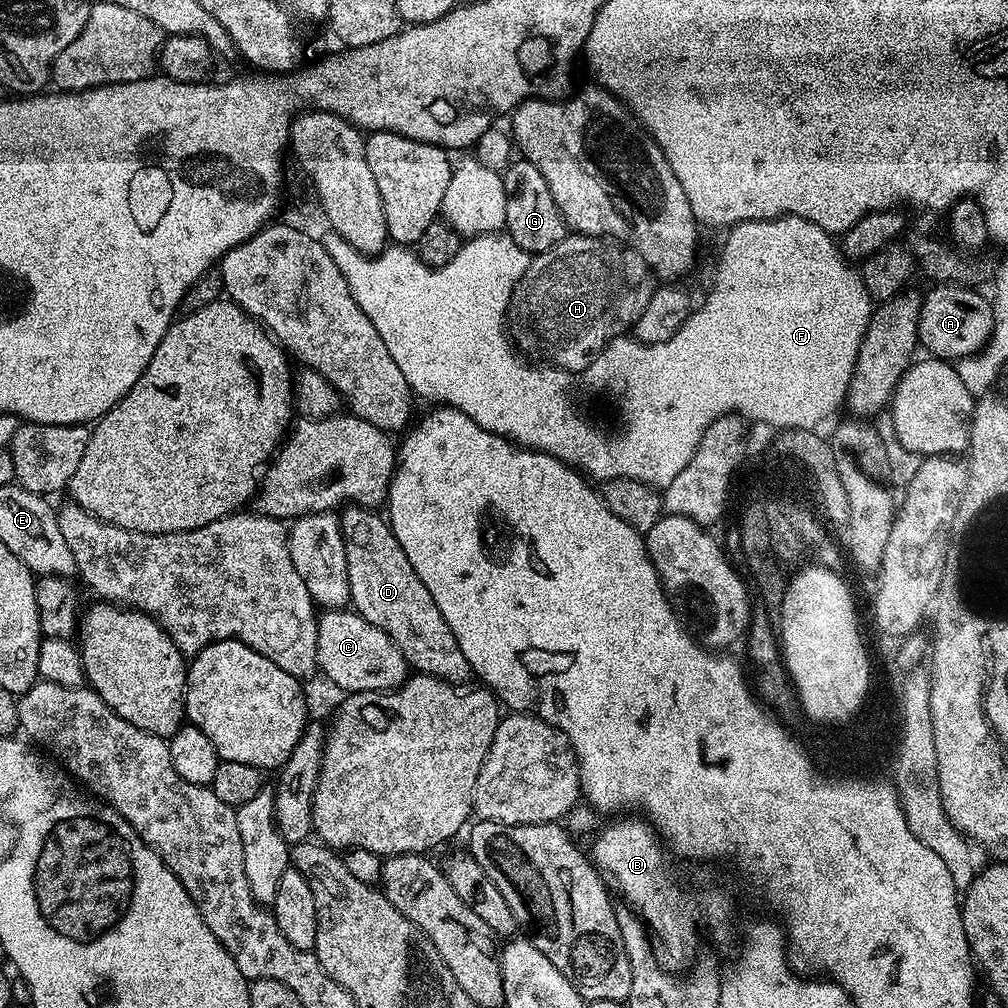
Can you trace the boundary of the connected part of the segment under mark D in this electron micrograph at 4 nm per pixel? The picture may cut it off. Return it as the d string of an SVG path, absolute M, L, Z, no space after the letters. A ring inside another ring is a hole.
M348 506L339 513L340 529L346 546L346 566L350 582L350 604L370 626L378 626L398 646L409 669L425 676L437 676L452 684L464 684L474 673L466 654L458 646L458 638L446 626L442 610L434 606L430 590L418 578L410 558L394 538L392 525L379 516L379 511L359 506Z

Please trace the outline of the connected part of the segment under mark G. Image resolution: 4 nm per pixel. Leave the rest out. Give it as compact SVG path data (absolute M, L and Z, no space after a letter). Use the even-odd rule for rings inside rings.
M516 158L504 169L502 175L508 195L504 228L513 242L529 254L545 252L562 242L566 235L566 225L554 202L554 194L550 194L550 186L546 186L546 178L542 178L538 166L523 158Z

